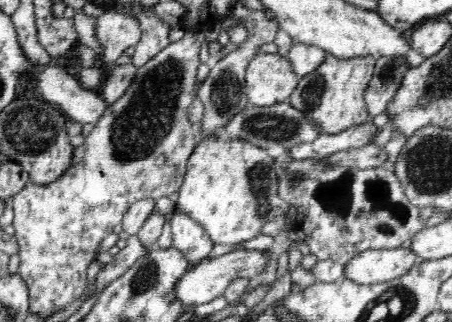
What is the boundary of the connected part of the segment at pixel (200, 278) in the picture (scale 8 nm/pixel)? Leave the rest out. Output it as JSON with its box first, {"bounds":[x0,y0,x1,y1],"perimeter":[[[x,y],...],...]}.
{"bounds":[175,249,268,306],"perimeter":[[[237,249],[229,253],[219,256],[219,258],[207,258],[200,261],[197,265],[191,266],[189,270],[179,278],[179,282],[175,284],[175,297],[177,301],[181,301],[183,305],[199,306],[199,304],[207,304],[211,300],[215,300],[217,296],[224,294],[227,287],[235,278],[253,278],[257,274],[261,274],[267,267],[268,258],[264,251],[254,251],[247,249]]]}

